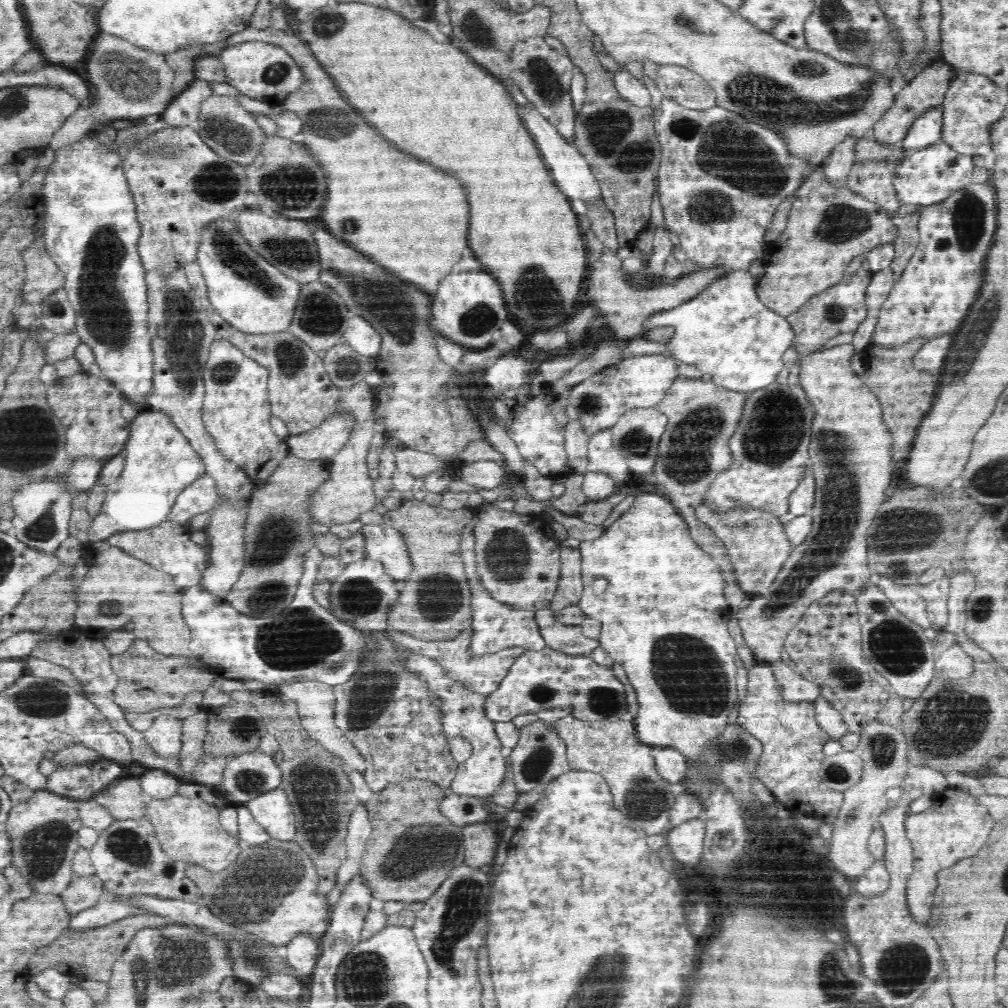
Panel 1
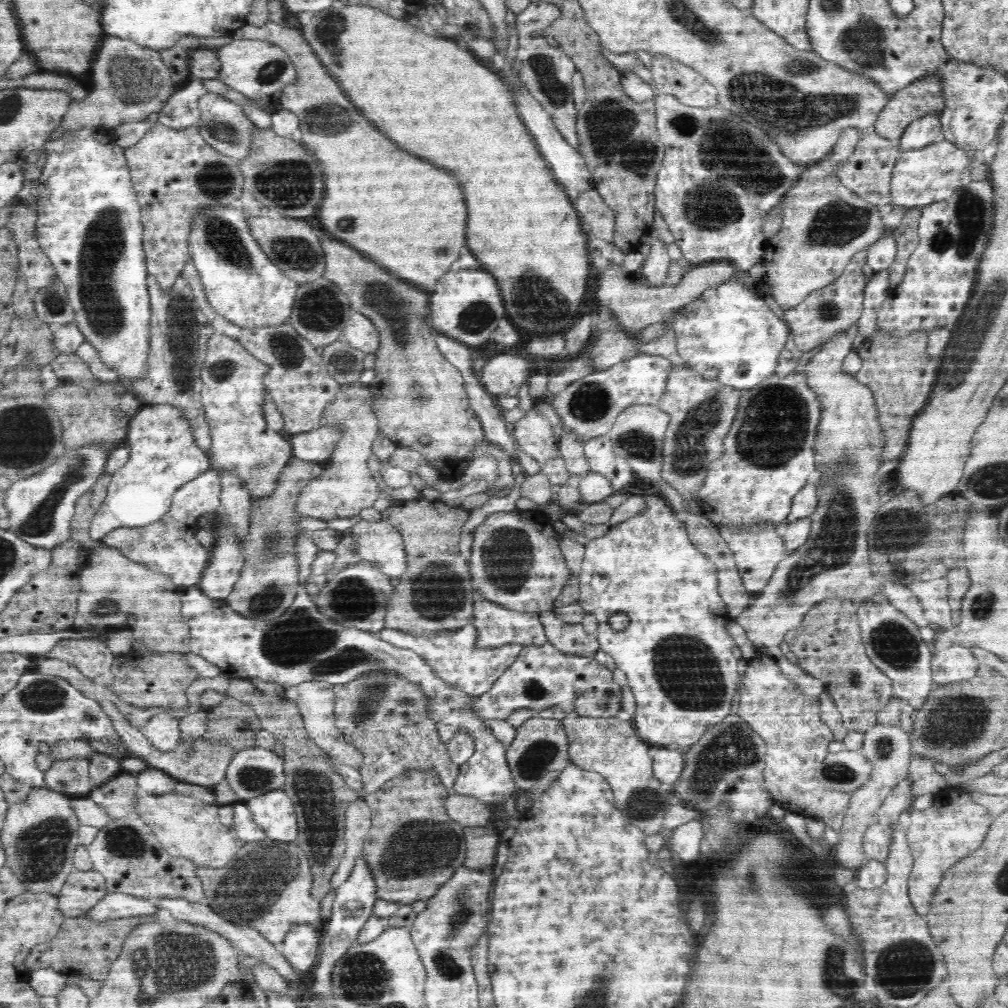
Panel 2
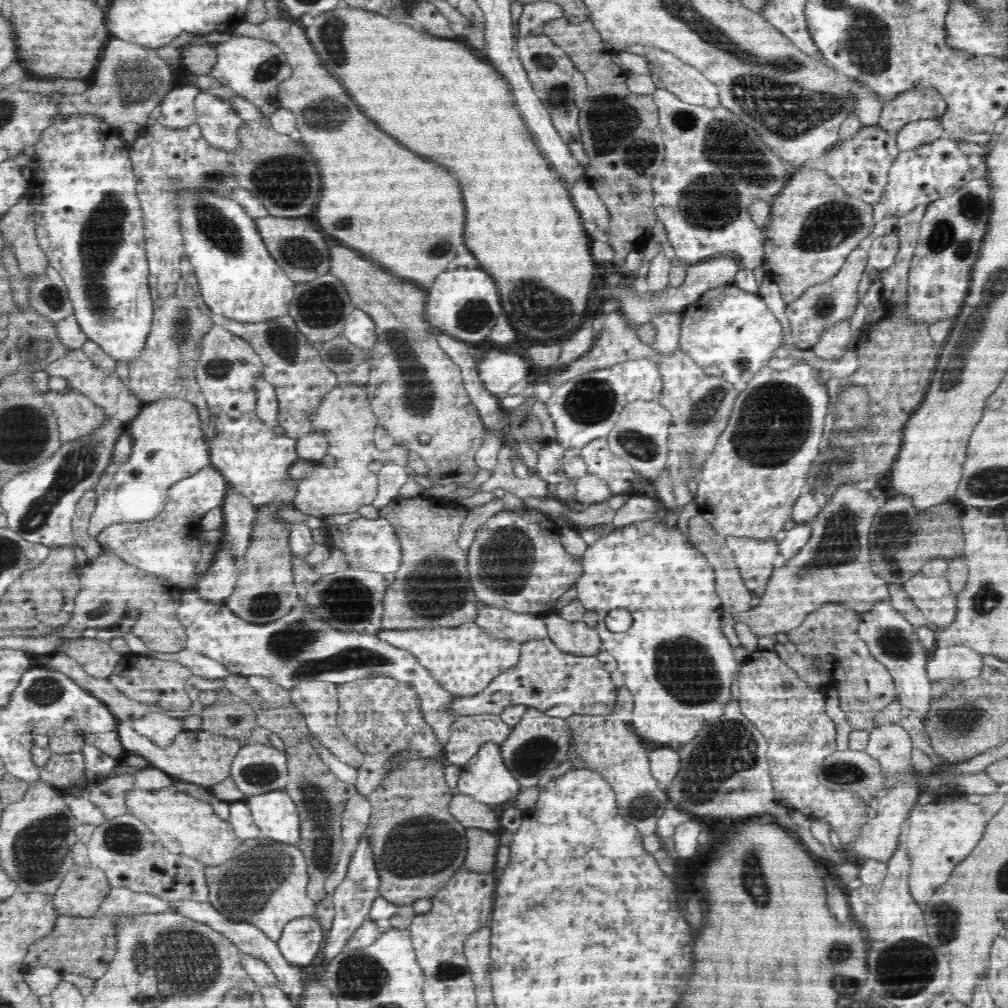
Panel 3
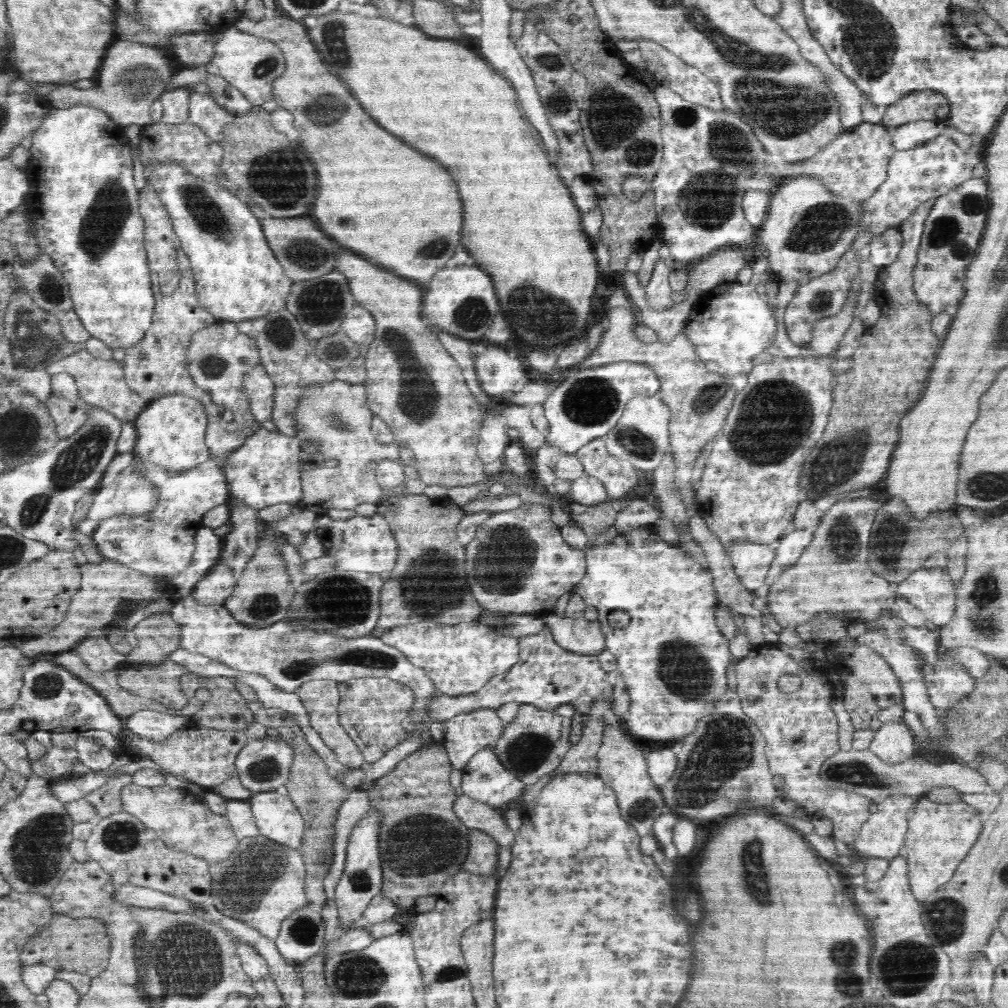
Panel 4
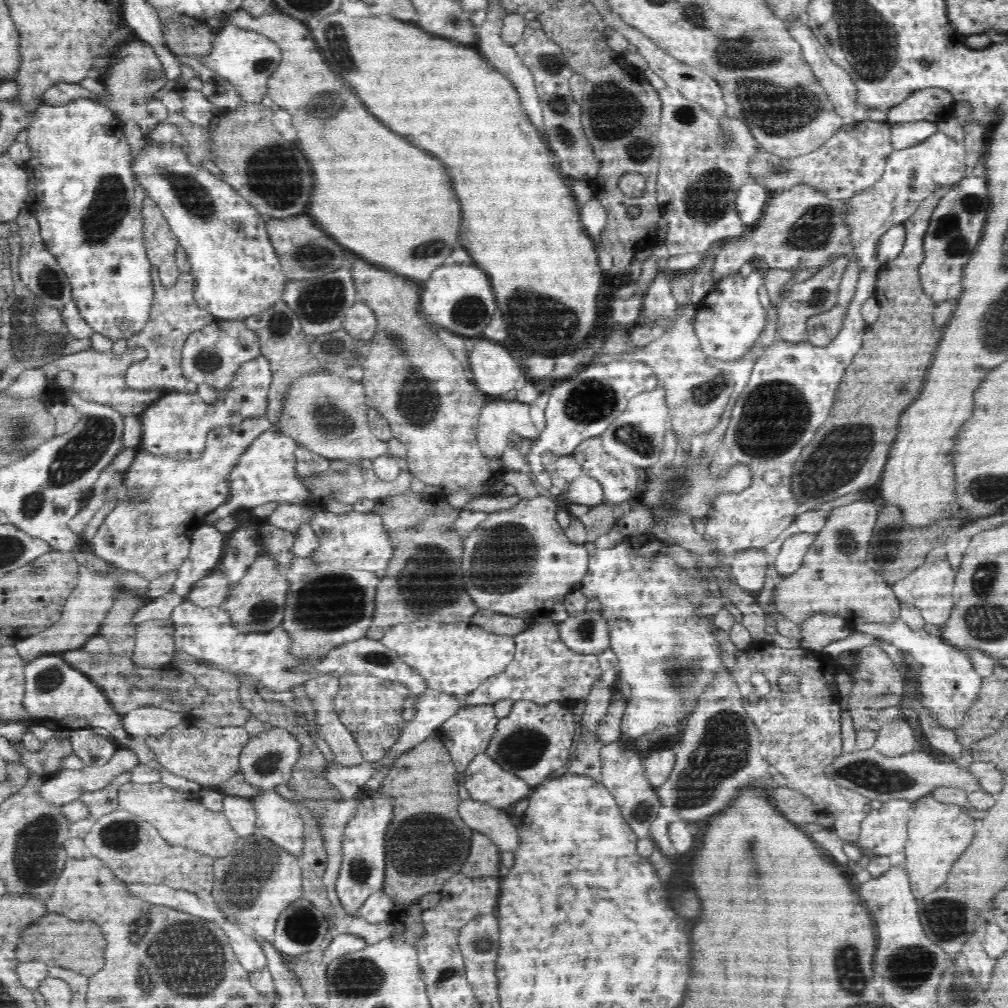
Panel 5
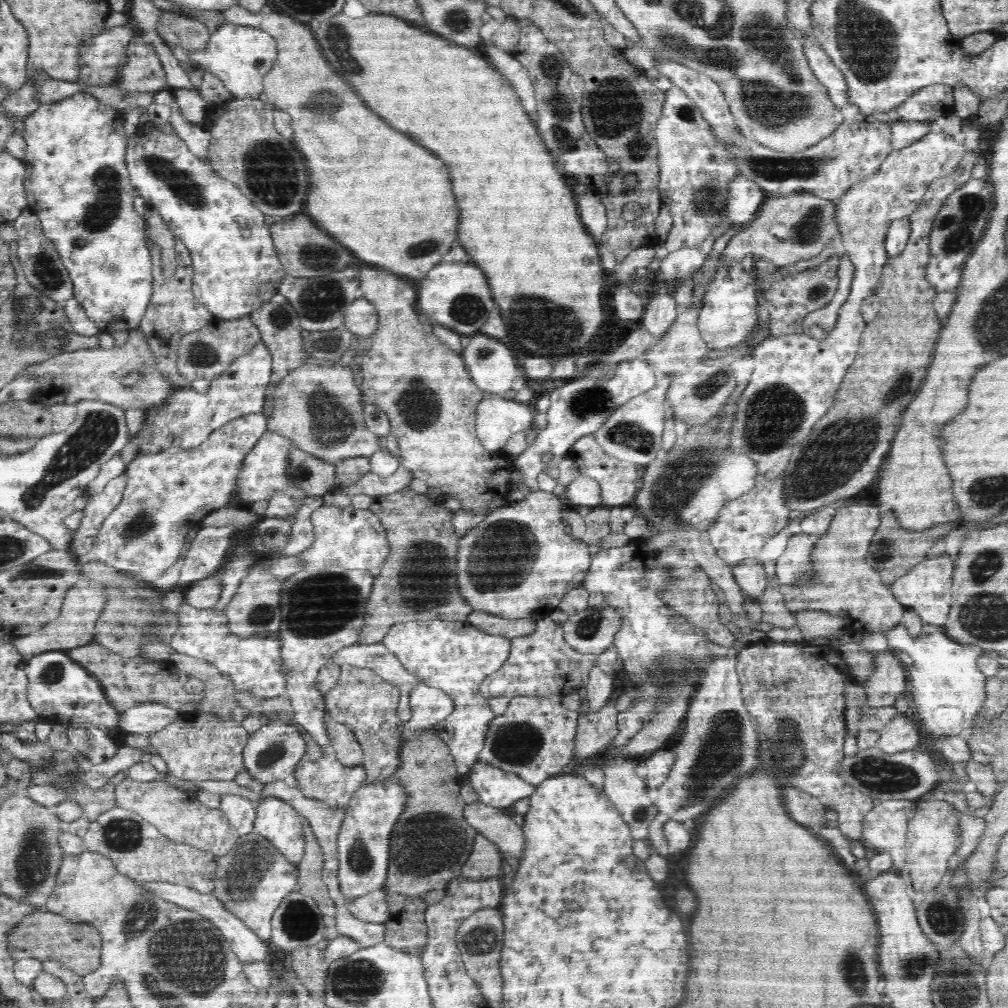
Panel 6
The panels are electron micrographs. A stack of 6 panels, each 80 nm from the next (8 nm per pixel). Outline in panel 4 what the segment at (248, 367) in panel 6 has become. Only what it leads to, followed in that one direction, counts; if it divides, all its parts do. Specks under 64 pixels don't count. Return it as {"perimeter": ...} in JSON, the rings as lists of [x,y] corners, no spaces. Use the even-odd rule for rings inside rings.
{"perimeter":[[[260,364],[248,375],[244,376],[242,391],[247,394],[253,420],[258,423],[272,419],[272,410],[275,408],[275,386]],[[172,394],[148,403],[133,421],[137,430],[133,454],[142,465],[152,463],[164,467],[170,474],[180,473],[201,466],[210,451],[205,443],[208,426],[204,406],[196,399],[184,394]]]}

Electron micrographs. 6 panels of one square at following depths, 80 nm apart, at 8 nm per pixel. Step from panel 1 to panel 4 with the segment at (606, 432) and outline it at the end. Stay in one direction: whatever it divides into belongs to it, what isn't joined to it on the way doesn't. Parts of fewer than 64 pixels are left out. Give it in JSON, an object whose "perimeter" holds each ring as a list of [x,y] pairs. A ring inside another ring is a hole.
{"perimeter":[[[604,437],[594,438],[577,450],[585,475],[596,478],[606,487],[608,500],[626,498],[626,494],[639,484],[638,472],[630,462],[612,456]]]}

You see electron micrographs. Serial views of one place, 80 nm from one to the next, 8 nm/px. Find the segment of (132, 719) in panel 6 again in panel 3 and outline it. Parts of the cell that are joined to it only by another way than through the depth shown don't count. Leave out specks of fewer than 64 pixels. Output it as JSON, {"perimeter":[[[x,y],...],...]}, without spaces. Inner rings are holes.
{"perimeter":[[[164,713],[144,714],[133,719],[130,724],[137,733],[148,737],[156,746],[166,748],[174,742],[176,734],[182,732],[182,718],[173,718]]]}

